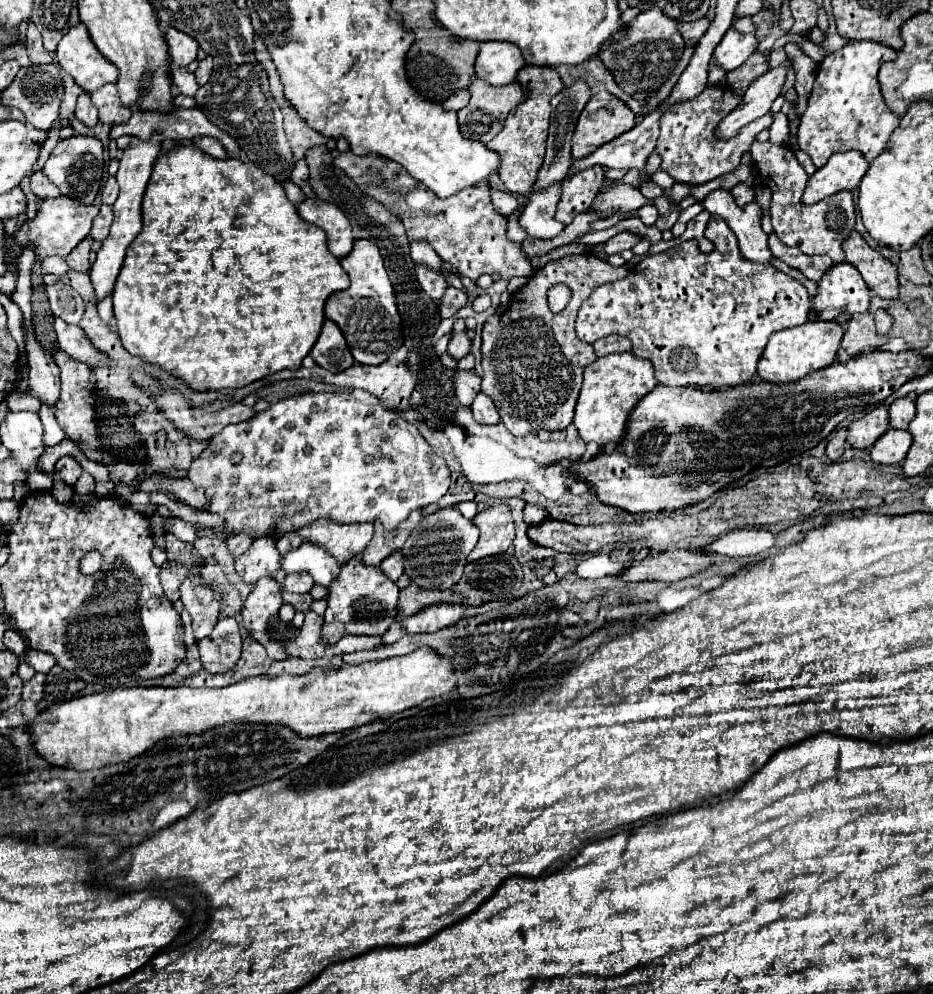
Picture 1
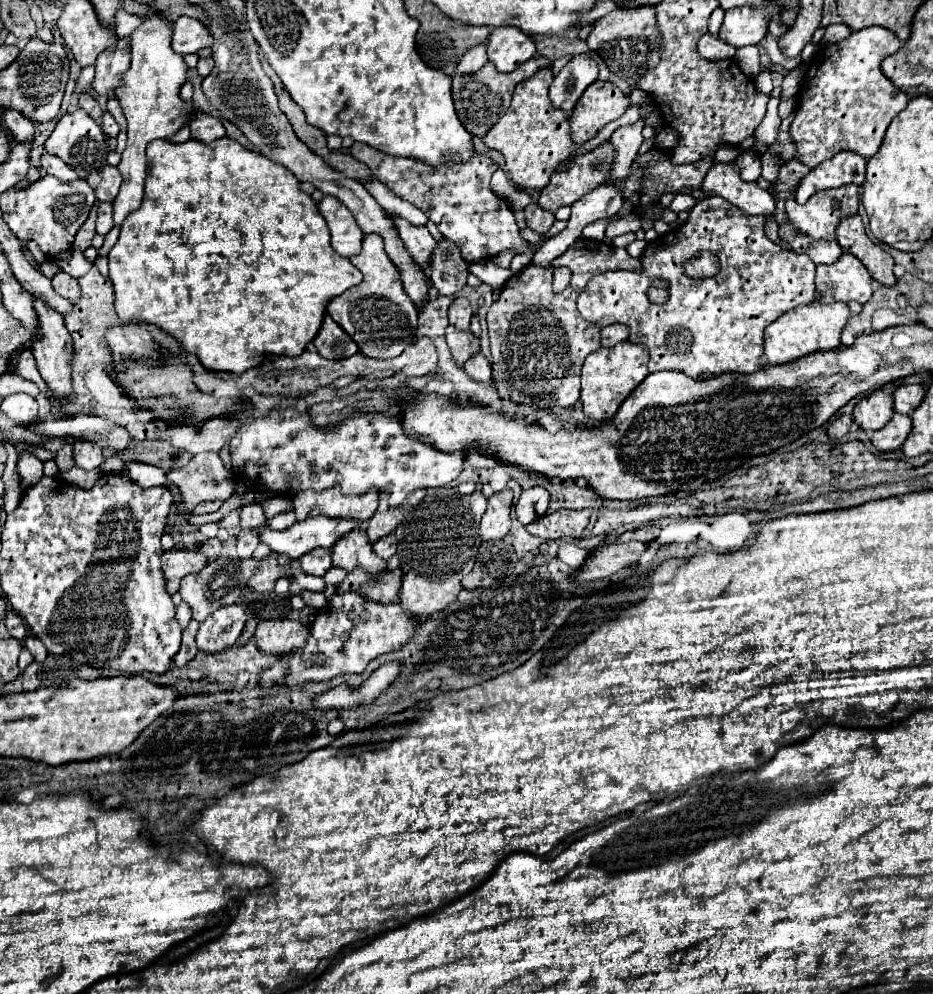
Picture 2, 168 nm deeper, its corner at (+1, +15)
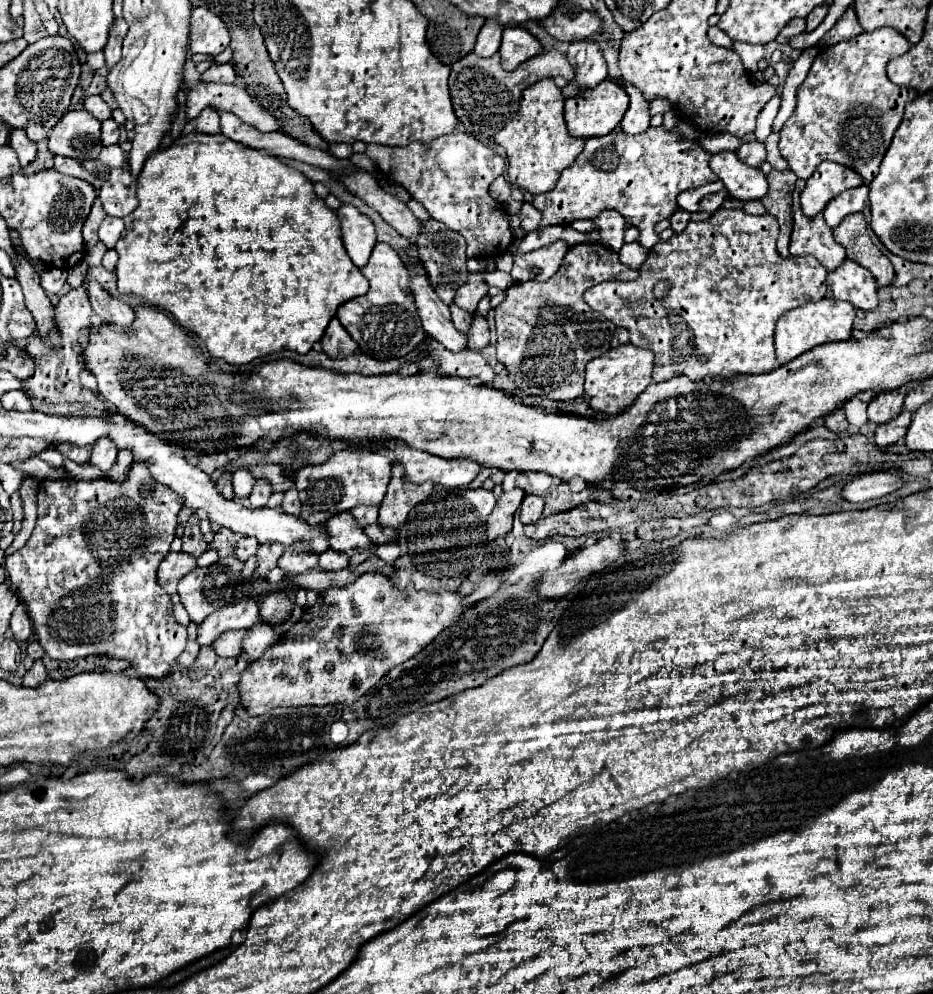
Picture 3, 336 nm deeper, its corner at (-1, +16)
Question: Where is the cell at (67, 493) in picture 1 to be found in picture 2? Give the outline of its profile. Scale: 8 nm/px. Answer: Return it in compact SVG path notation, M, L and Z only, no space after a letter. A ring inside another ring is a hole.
M65 445L55 455L57 455L55 463L57 463L59 471L67 471L67 469L71 469L75 465L75 461L73 461L73 445Z

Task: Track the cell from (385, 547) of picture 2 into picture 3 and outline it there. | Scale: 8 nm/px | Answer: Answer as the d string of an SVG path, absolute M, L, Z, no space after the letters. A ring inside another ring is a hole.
M369 524L367 528L363 528L365 534L369 536L369 540L375 544L375 546L381 546L381 544L395 544L395 530L385 530L385 528L379 528L377 524Z

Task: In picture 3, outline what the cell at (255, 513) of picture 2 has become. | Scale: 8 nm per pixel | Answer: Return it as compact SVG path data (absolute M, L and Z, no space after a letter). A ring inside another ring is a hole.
M257 480L257 484L253 486L253 492L249 496L249 504L251 508L263 508L267 504L271 496L271 486L267 480Z

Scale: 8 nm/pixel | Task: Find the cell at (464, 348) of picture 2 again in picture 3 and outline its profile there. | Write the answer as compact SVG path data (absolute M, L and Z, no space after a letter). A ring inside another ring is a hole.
M451 304L449 308L451 308L451 318L453 318L453 324L455 324L455 328L457 328L459 332L467 334L467 332L469 332L469 328L471 328L473 314L469 314L469 312L463 312L463 310L461 310L459 306L455 306L455 304Z

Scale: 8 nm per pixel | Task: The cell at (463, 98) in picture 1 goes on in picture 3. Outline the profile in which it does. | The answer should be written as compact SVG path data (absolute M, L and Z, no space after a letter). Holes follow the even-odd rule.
M487 20L485 26L481 28L479 36L477 36L473 54L481 56L481 58L489 58L489 56L493 56L493 54L499 50L503 28L505 28L505 26L501 26L501 24L495 22L495 20Z

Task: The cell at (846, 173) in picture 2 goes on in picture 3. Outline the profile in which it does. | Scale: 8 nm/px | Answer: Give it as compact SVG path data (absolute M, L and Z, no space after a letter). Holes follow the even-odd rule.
M823 162L819 168L811 174L807 180L807 186L801 192L801 210L805 216L813 218L817 212L821 212L827 204L827 200L835 198L839 192L847 188L855 188L863 184L861 174L851 170L849 166L835 164L835 162Z

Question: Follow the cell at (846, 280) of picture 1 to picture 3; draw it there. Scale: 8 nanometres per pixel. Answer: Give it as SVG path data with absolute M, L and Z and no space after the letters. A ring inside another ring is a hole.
M845 260L839 268L831 270L827 274L827 298L835 298L835 300L847 300L851 302L855 308L861 310L873 310L877 306L877 282L873 278L873 274L851 262Z

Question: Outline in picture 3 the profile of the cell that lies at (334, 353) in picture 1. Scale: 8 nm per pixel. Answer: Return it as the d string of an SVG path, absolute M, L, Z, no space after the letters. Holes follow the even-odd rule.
M333 318L321 338L321 348L327 356L331 358L347 358L351 354L355 354L357 344L355 340L347 334L347 330L339 324L337 318Z

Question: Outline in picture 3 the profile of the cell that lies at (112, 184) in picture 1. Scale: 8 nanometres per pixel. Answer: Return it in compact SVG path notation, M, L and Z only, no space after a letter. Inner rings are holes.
M119 168L111 170L103 186L99 188L99 200L103 202L103 208L109 216L125 218L137 208L137 182L129 174L129 170Z

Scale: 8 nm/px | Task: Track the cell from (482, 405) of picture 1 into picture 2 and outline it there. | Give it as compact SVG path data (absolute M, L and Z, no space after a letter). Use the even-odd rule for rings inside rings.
M477 353L475 357L471 357L463 367L465 367L467 375L471 375L475 381L485 383L485 385L491 383L491 365L489 365L489 361L485 359L483 353Z

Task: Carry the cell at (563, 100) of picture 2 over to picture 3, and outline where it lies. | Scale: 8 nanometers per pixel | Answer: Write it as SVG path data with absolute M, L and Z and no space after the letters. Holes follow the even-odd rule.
M591 40L573 42L567 50L567 58L573 66L575 76L573 76L573 80L569 80L569 84L565 88L561 88L565 98L573 98L581 90L597 86L599 82L603 82L607 78L607 64L599 50L599 44L595 44Z

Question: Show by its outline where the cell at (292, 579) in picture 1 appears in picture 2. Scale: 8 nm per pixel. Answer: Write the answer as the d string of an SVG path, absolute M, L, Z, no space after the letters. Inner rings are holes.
M313 549L311 553L301 557L301 567L309 575L323 577L331 569L331 551L329 549Z

